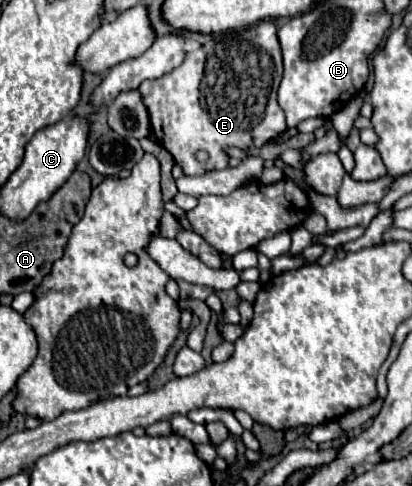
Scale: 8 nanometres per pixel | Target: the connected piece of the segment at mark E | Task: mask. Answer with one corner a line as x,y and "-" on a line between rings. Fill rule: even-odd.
260,21
244,31
228,31
214,35
200,49
188,53
180,67
158,79
148,79
140,85
140,93
150,113
152,135
166,151
170,151
170,155
184,169
186,175
202,175
206,171
226,169
228,155
224,153
224,147
244,149
252,145
266,145
268,141
286,131
284,111
276,101
282,71
282,53
276,25
272,21
-
200,151
208,155
206,161
198,159

